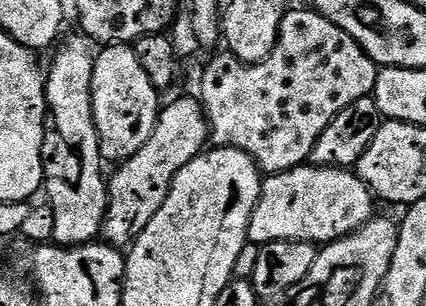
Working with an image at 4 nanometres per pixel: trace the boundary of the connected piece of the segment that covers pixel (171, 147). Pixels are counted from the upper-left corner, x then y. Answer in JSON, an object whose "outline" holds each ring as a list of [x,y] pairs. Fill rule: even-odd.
{"outline":[[[196,98],[177,99],[160,108],[157,124],[147,137],[147,145],[139,149],[130,159],[116,168],[108,180],[109,204],[105,220],[101,226],[100,238],[111,247],[128,249],[147,229],[151,217],[159,213],[173,179],[196,155],[202,154],[210,142],[209,123],[205,120],[205,110]]]}

